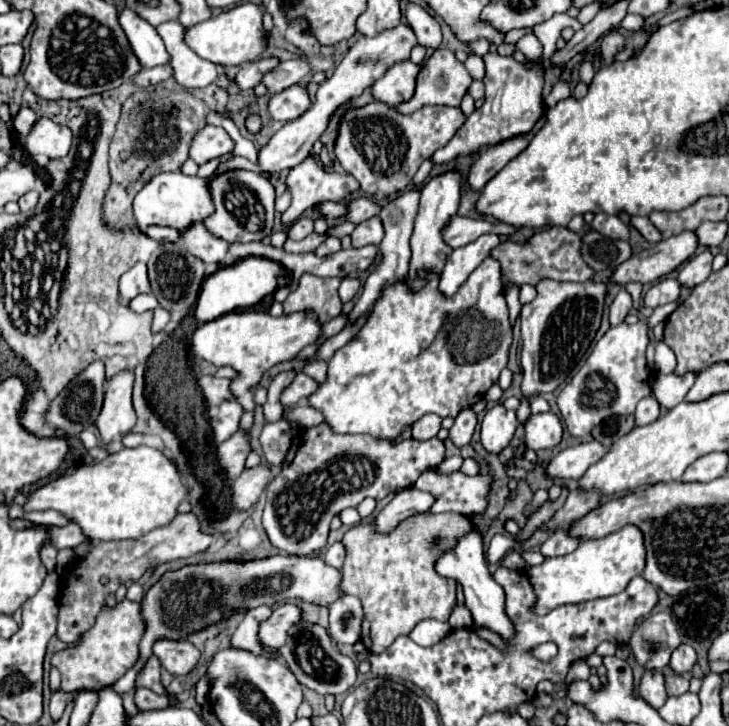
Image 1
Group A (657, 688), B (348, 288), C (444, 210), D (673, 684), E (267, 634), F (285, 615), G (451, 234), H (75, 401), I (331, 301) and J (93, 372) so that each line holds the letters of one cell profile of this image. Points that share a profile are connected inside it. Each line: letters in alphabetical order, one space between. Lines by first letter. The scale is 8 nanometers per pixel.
A
B
C
D
E F
G
H J
I

